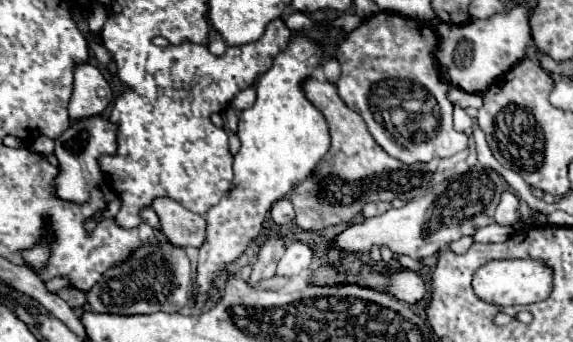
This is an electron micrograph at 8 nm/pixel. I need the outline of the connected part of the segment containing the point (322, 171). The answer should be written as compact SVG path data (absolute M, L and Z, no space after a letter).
M309 78L303 86L307 98L313 102L313 106L317 106L323 116L327 118L327 124L329 124L329 130L331 130L331 148L329 152L325 154L325 158L319 162L319 166L315 168L315 172L305 180L301 182L303 188L295 188L291 192L291 204L295 208L295 222L301 230L309 232L309 230L323 230L327 226L337 226L337 224L351 224L363 204L367 202L377 202L377 200L383 200L383 202L391 202L393 198L399 198L399 200L413 200L413 198L419 198L423 196L429 186L431 186L431 170L427 168L427 164L403 164L395 158L391 158L371 136L371 132L367 130L367 124L363 122L363 118L351 110L337 94L337 88L329 82L317 82L315 78Z

